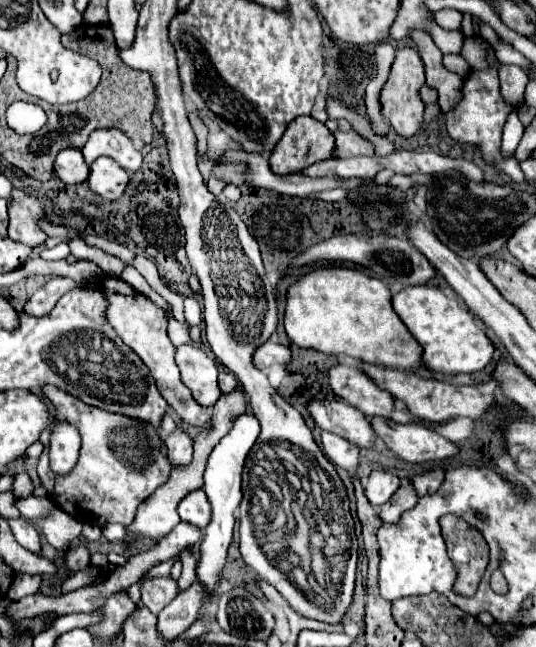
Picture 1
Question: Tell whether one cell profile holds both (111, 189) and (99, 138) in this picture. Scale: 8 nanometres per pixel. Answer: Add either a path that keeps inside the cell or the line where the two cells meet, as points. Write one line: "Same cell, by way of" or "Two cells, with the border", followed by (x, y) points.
Two cells, with the border (90, 165), (93, 164), (93, 162), (97, 158), (108, 156), (113, 158), (113, 160), (116, 160), (125, 170), (131, 172)

